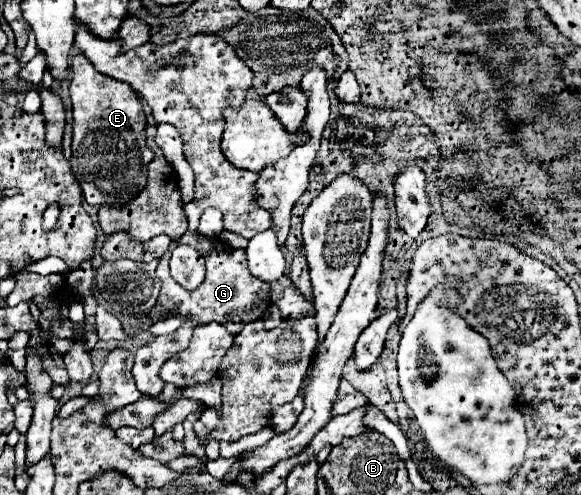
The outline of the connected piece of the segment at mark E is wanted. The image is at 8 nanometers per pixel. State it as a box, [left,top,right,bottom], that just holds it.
[69,54,153,206]

